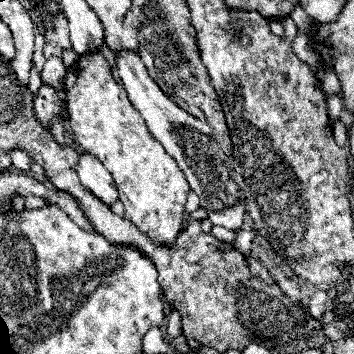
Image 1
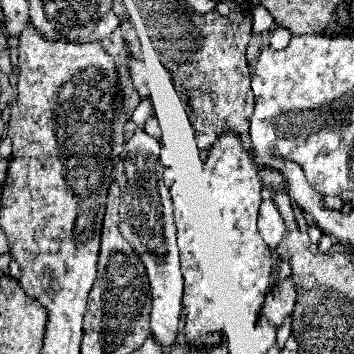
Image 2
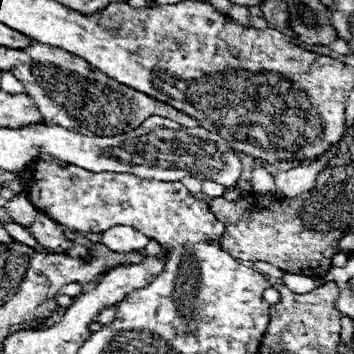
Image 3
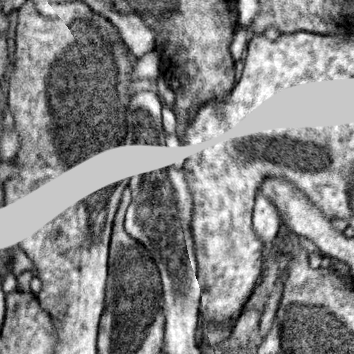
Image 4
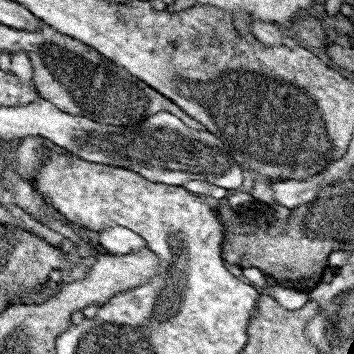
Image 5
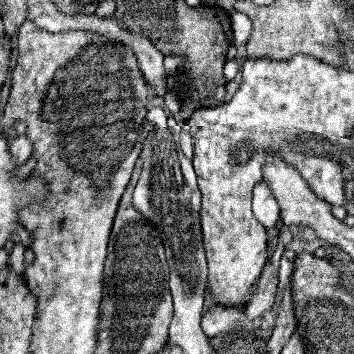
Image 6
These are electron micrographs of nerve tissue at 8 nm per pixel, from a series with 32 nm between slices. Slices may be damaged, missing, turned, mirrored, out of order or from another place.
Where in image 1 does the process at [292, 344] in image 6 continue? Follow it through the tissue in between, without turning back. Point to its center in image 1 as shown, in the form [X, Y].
[0, 38]

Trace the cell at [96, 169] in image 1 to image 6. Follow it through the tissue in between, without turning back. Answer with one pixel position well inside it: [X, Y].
[268, 211]

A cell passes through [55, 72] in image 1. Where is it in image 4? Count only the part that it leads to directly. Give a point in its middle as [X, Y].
[250, 318]

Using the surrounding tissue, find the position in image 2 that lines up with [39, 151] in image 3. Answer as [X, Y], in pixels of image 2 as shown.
[179, 338]

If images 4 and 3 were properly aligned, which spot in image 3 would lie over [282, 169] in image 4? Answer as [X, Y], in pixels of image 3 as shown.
[174, 271]

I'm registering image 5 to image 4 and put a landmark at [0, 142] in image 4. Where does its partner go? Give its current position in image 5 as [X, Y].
[268, 22]

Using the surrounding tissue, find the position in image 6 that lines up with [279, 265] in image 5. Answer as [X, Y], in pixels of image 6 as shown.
[215, 49]

